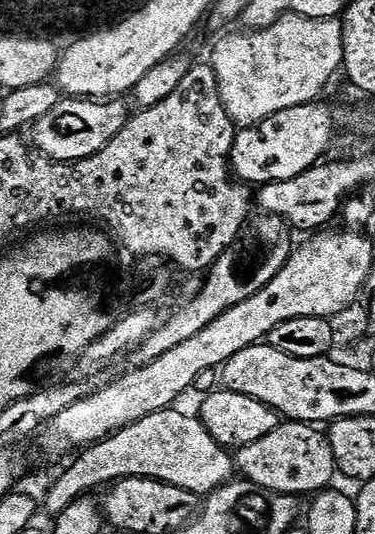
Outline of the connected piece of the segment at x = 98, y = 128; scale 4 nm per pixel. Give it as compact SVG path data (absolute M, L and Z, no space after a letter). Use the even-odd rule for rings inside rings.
M63 97L53 109L41 116L30 128L30 142L36 151L58 163L75 163L77 160L88 159L89 156L105 149L121 129L125 129L129 118L129 110L124 100L112 97L106 101L97 99L76 99Z

